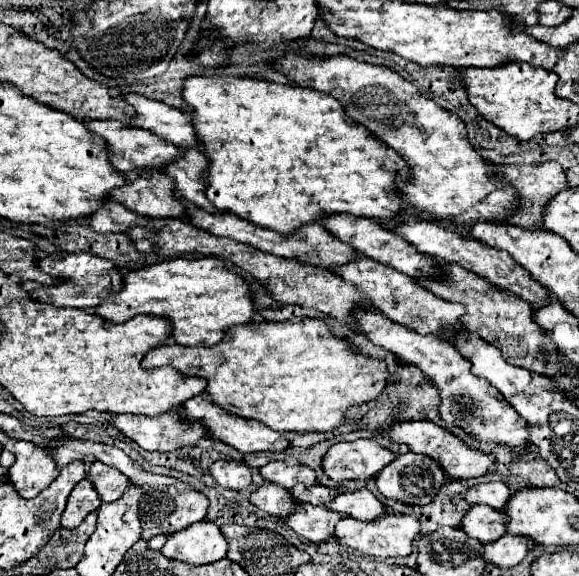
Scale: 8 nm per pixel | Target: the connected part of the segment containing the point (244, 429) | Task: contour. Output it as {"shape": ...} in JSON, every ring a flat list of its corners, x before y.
{"shape":[[196,395,196,397,192,397,192,399,188,399,186,403,184,403,184,415,182,417,188,417,190,421,200,421,200,423,204,423,204,427,208,427,208,431,210,431,210,435,214,437,214,439,218,439,218,441,224,441,224,443,228,443,230,447,234,447,234,449,238,449,238,451,242,451,242,453,246,453,246,451,250,451,250,453,280,453,280,451,288,451,290,447,292,447,292,443,282,435,282,433,278,433,278,431,272,431,270,427,264,427,264,423,260,423,260,421,254,421,254,419,244,419,244,417,236,417,236,415,228,415,222,407,218,407,218,405,214,405,212,401,204,401,204,397,202,395]]}

